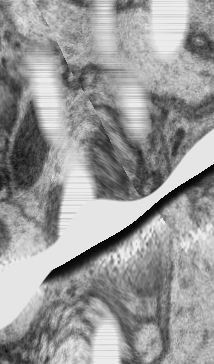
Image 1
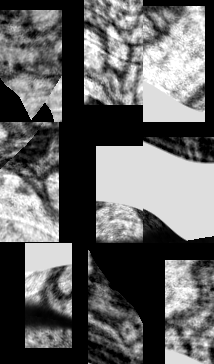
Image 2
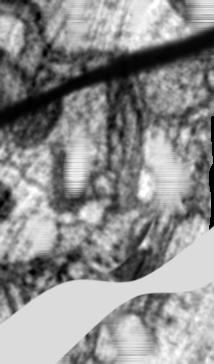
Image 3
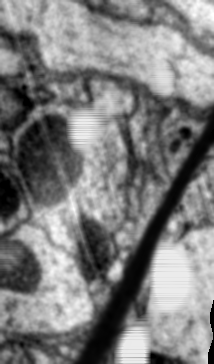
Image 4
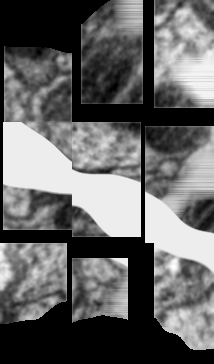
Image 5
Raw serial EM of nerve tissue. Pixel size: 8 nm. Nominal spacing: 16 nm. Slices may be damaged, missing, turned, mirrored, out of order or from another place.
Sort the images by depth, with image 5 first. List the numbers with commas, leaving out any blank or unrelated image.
5, 3, 2, 4, 1

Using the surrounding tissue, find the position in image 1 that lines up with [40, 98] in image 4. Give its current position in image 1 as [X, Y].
[23, 78]

